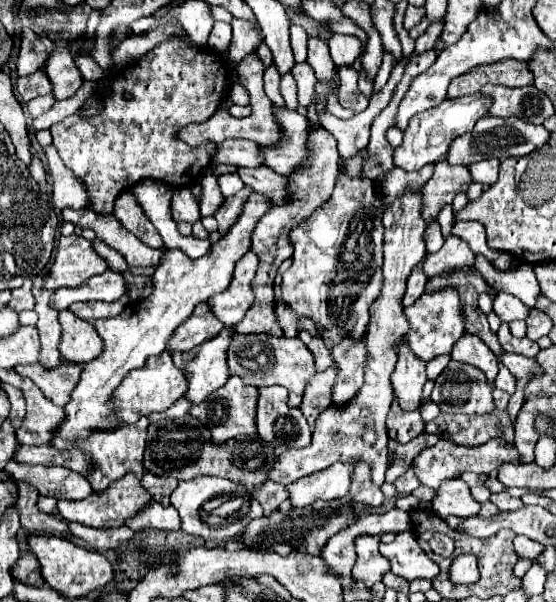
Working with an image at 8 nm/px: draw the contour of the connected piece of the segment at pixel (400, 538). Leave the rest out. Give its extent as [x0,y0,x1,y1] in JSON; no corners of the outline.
[380,531,440,581]

